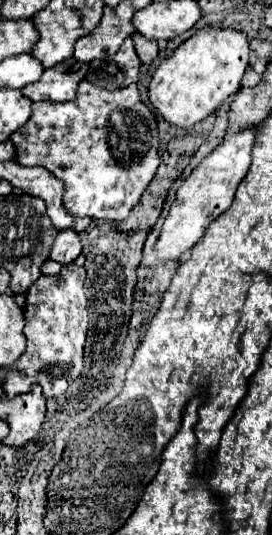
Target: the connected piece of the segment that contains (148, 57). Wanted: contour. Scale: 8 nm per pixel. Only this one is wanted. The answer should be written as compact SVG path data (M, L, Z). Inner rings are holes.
M132 34L132 40L136 44L136 54L142 64L152 64L152 60L158 56L158 44L152 40L146 40L138 34Z

